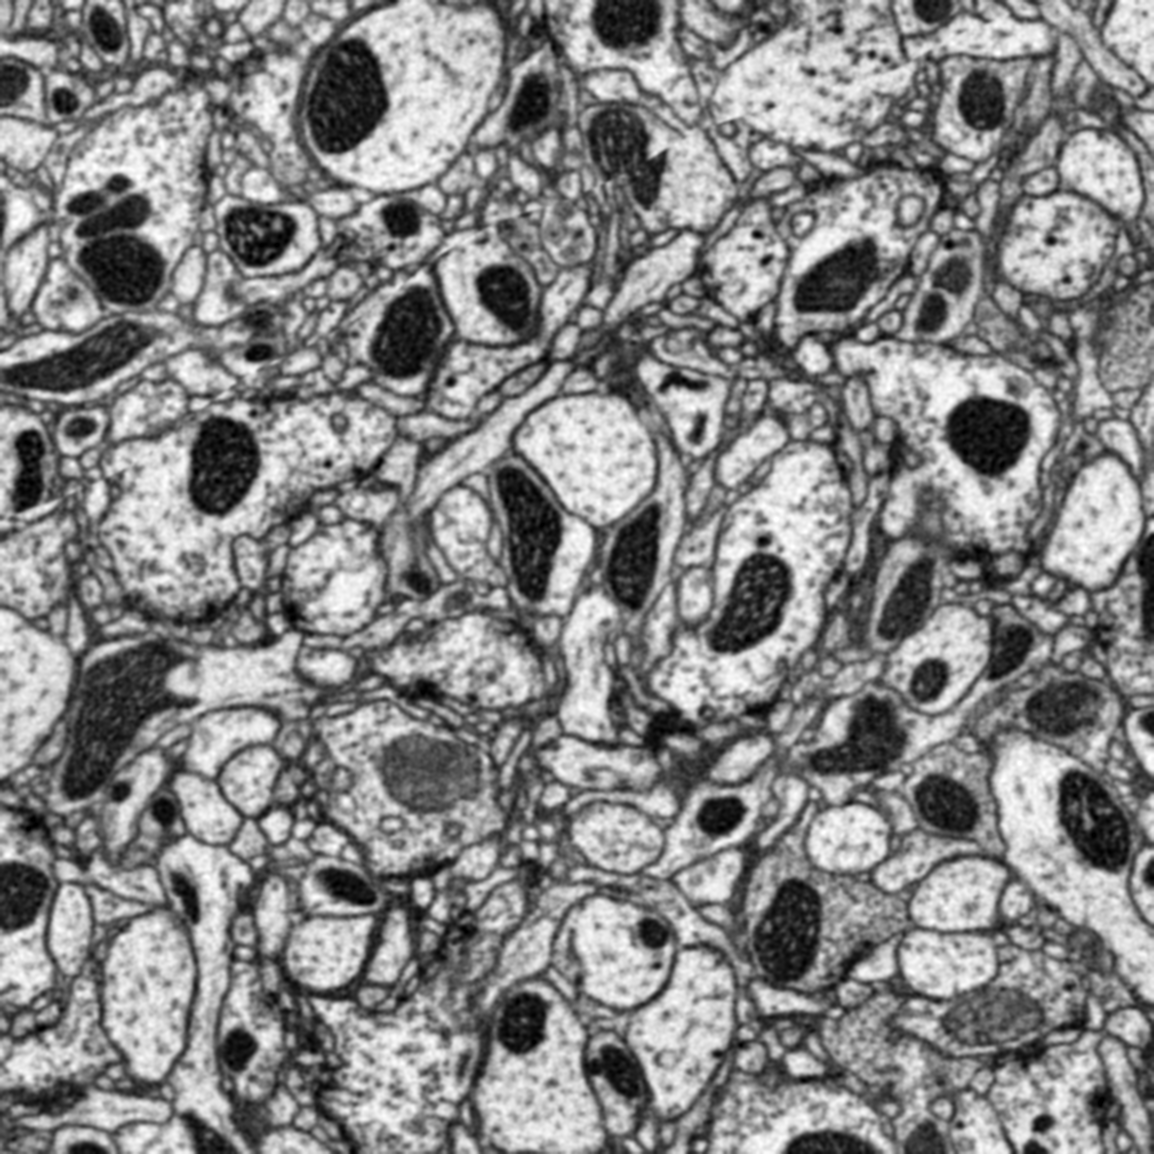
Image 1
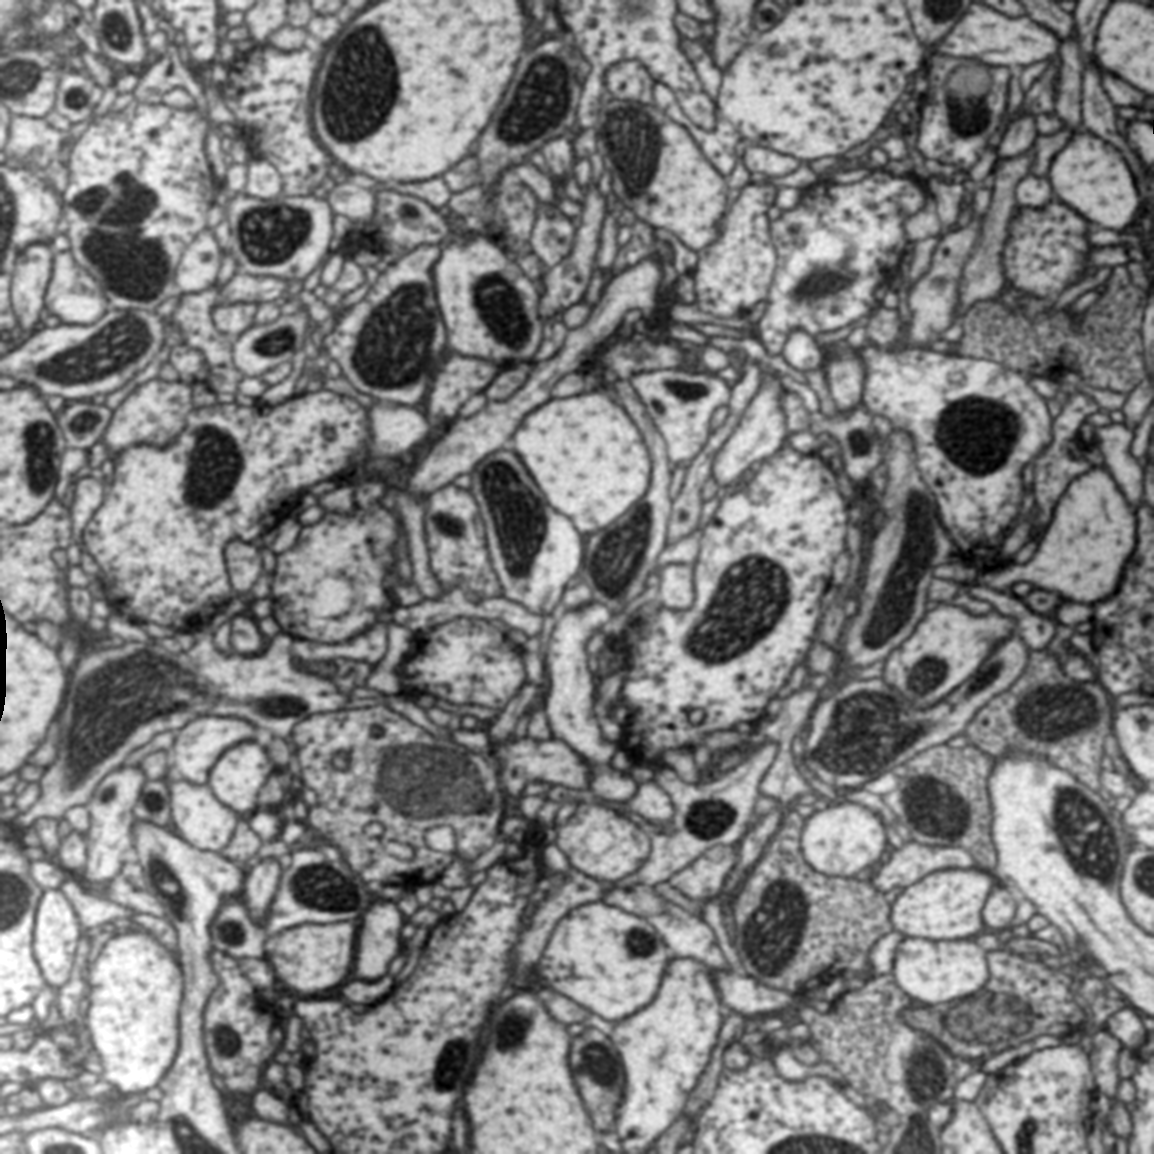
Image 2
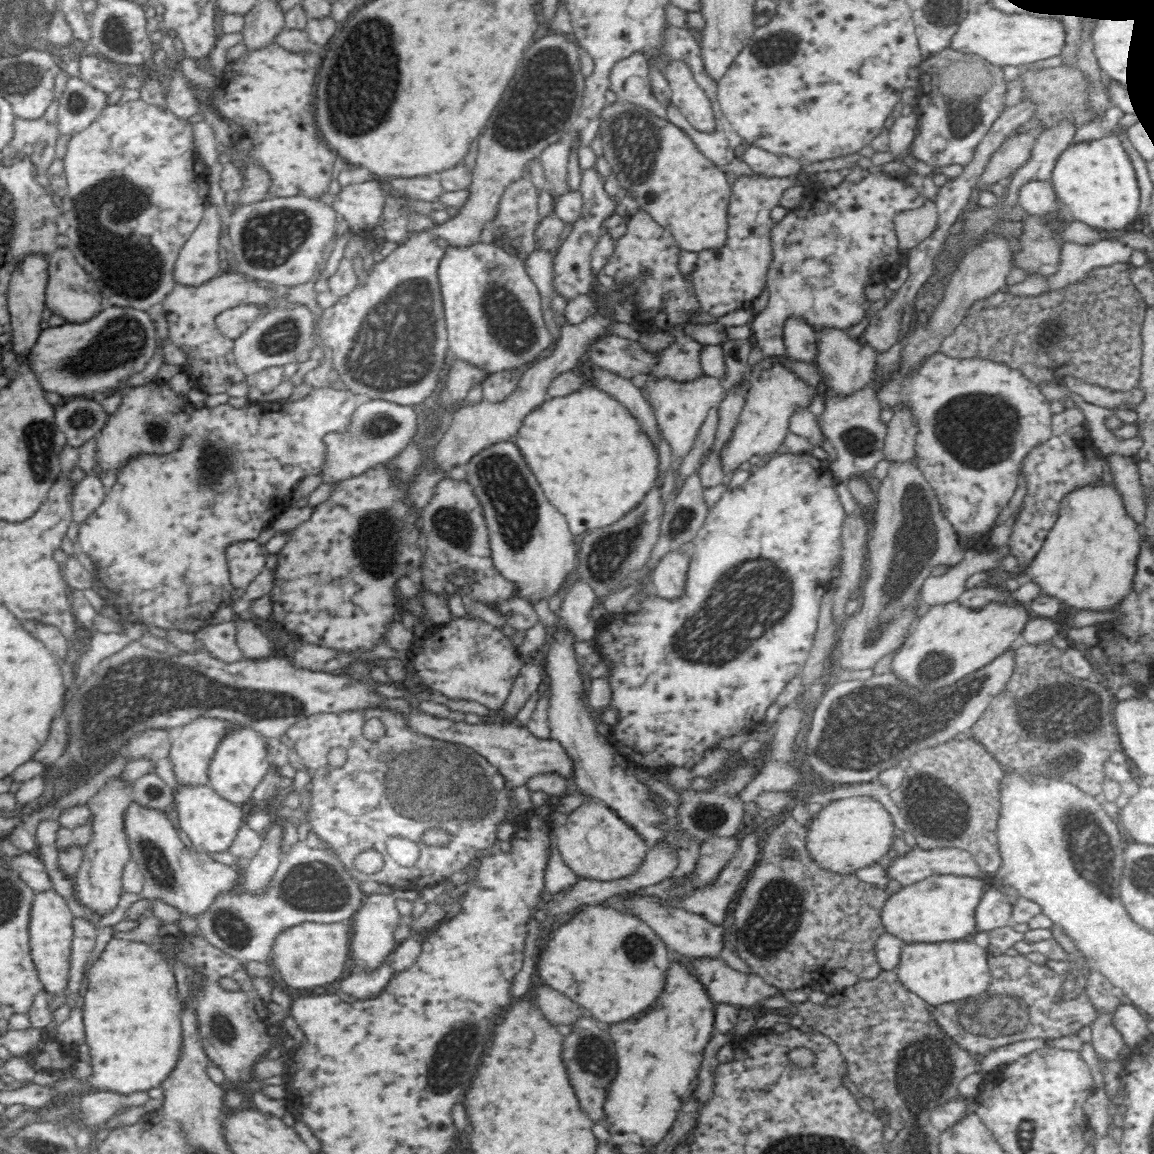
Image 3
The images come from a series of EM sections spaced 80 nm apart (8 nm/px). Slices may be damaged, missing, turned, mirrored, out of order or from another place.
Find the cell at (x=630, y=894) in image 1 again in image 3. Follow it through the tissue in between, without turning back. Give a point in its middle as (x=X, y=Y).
(x=690, y=935)

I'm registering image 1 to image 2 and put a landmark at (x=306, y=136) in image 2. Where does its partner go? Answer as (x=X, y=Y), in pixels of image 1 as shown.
(x=296, y=141)

